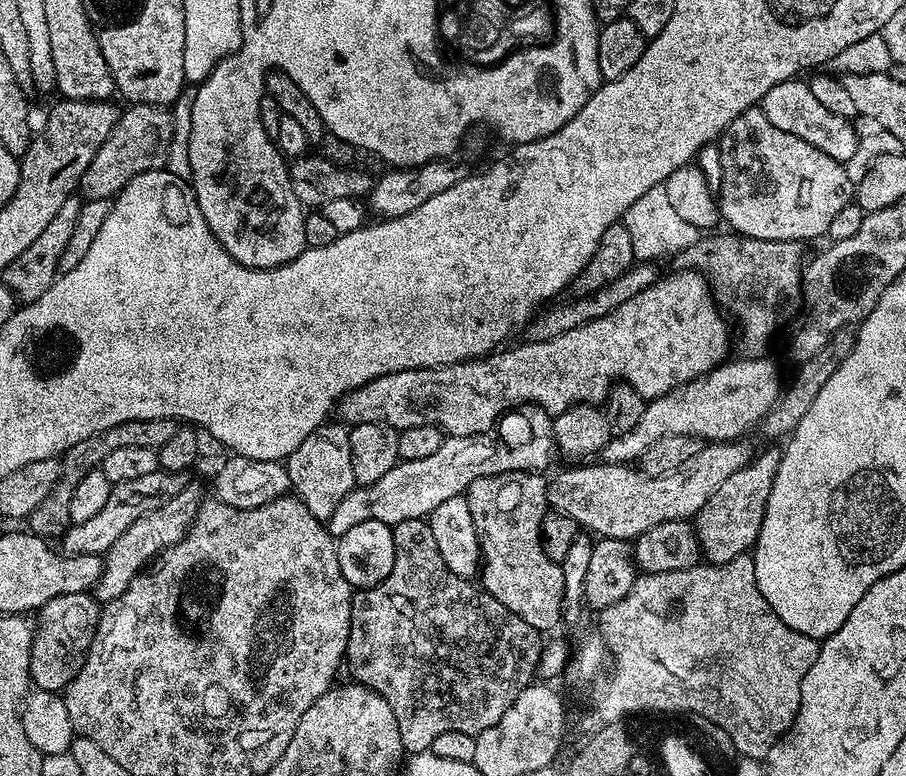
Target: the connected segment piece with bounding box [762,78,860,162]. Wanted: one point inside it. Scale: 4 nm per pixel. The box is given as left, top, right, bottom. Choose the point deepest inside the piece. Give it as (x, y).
(790, 106)

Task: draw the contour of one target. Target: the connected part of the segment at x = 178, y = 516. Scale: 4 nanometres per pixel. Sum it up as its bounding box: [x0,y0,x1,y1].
[94,482,205,602]

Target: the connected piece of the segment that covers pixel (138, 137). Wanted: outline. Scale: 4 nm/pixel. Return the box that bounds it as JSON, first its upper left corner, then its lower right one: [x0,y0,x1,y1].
[79,104,173,200]

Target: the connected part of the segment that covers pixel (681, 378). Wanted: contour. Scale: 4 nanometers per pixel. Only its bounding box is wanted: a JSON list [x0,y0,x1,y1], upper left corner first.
[338,270,730,436]

